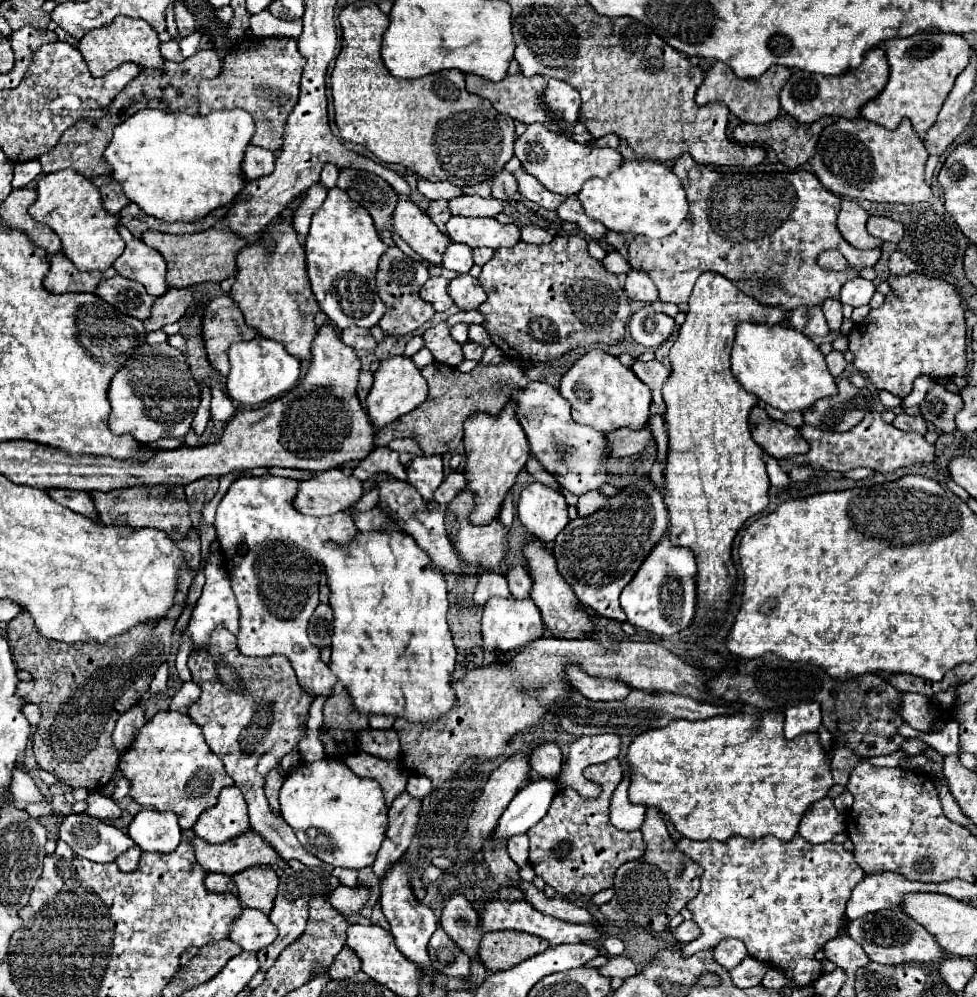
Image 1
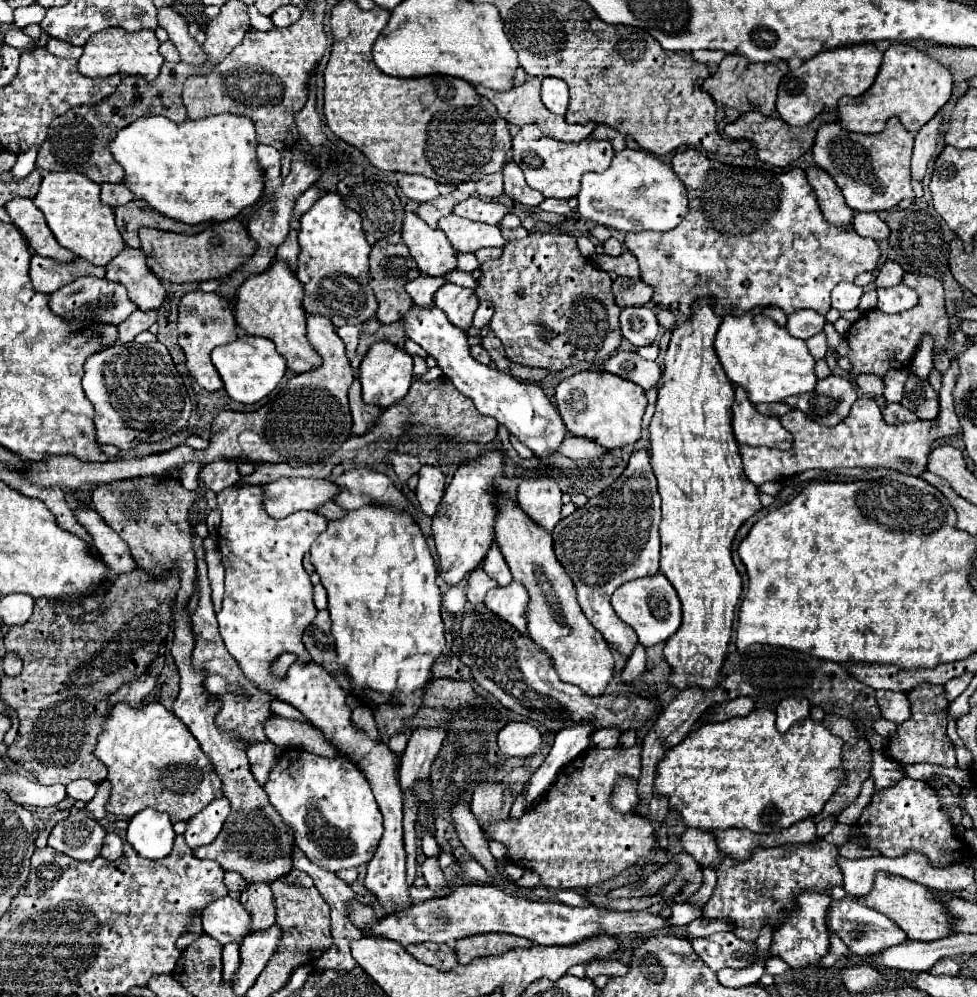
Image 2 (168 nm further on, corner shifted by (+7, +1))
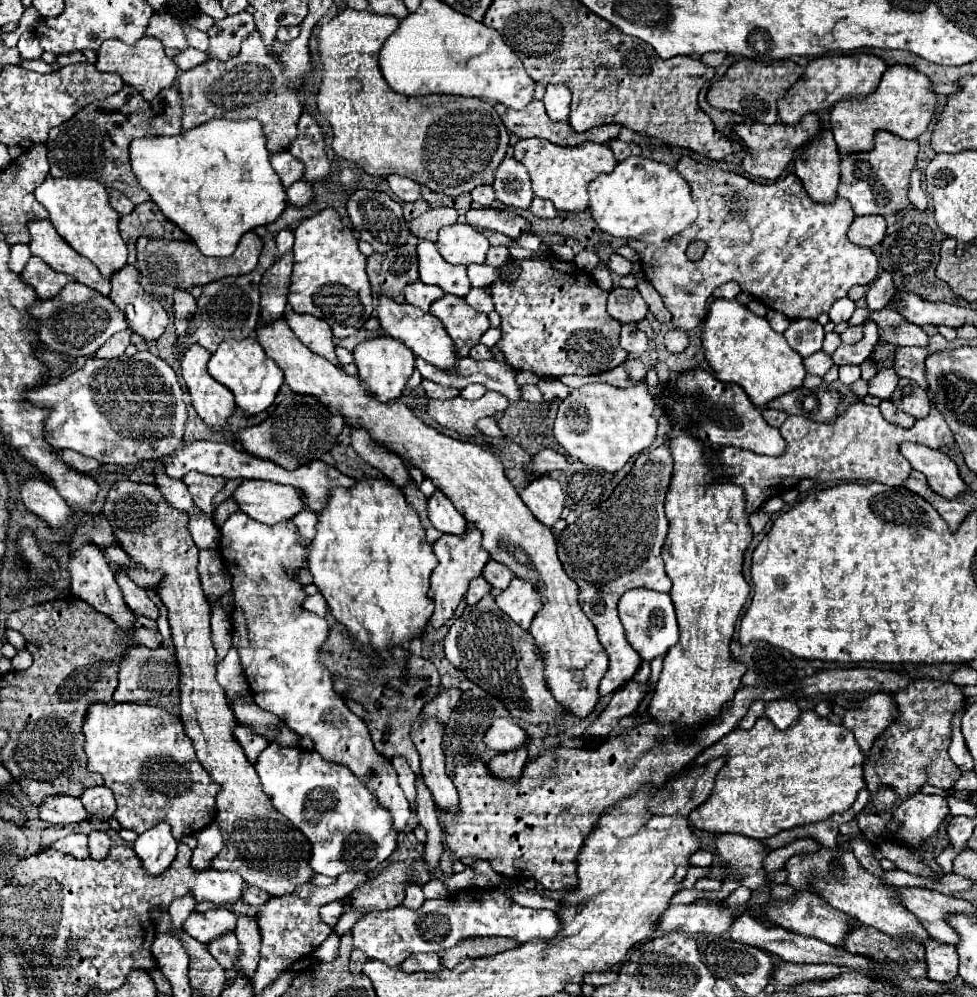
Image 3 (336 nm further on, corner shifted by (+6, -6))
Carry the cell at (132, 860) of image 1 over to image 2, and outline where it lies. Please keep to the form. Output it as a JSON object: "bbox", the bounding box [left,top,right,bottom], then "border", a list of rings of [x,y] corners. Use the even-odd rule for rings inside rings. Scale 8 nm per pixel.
{"bbox":[100,834,124,860],"border":[[[108,834],[100,856],[106,860],[118,860],[122,858],[122,852],[124,852],[124,840],[118,834]]]}

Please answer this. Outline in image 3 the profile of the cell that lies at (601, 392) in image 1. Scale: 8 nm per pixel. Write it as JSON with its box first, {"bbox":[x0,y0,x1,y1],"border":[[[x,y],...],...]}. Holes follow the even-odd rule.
{"bbox":[553,383,657,473],"border":[[[637,383],[629,389],[611,385],[585,385],[573,389],[565,401],[561,401],[553,437],[577,461],[599,467],[609,473],[617,473],[633,455],[653,445],[657,437],[657,419],[653,415],[655,401],[645,383]]]}

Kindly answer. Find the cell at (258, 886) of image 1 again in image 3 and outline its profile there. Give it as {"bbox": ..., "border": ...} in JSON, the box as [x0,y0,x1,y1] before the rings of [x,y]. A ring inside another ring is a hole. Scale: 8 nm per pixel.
{"bbox":[235,915,261,981],"border":[[[247,915],[239,917],[235,933],[239,939],[239,961],[235,963],[235,967],[239,975],[251,981],[259,963],[259,949],[261,949],[261,933],[257,927],[257,919]]]}

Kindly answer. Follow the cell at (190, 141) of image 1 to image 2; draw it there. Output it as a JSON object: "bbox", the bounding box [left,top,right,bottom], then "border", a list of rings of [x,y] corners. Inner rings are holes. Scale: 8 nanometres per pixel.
{"bbox":[108,114,264,222],"border":[[[218,114],[202,120],[184,120],[174,124],[166,116],[144,116],[134,120],[130,126],[122,128],[116,138],[108,144],[114,160],[124,170],[124,184],[134,194],[134,198],[146,200],[150,208],[162,212],[164,216],[186,222],[224,222],[244,208],[254,206],[264,194],[264,178],[256,162],[256,134],[254,124],[246,116]]]}

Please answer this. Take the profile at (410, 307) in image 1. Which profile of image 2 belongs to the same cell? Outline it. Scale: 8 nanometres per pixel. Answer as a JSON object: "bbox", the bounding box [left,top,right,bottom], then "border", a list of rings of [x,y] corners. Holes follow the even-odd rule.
{"bbox":[370,244,420,324],"border":[[[374,244],[372,248],[372,254],[370,254],[370,286],[376,294],[376,300],[378,300],[378,312],[376,312],[376,318],[382,322],[382,324],[392,324],[392,322],[398,322],[402,320],[408,310],[412,308],[412,298],[406,294],[404,286],[418,278],[420,276],[420,270],[418,266],[414,264],[414,258],[410,256],[406,244]]]}

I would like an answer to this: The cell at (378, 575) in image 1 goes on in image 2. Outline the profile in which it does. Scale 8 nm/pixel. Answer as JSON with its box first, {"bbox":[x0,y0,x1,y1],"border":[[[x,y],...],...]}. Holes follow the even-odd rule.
{"bbox":[310,508,446,696],"border":[[[358,508],[358,510],[350,510],[346,512],[346,520],[332,520],[328,524],[328,530],[324,530],[312,544],[310,548],[312,554],[312,564],[320,576],[322,586],[328,592],[328,612],[332,616],[332,636],[336,642],[336,654],[338,654],[338,662],[344,666],[346,674],[352,678],[354,684],[358,686],[366,686],[374,692],[380,692],[384,696],[394,696],[394,694],[412,694],[418,688],[426,688],[428,684],[432,684],[432,666],[434,662],[444,654],[446,648],[446,640],[444,640],[444,622],[442,622],[442,614],[440,614],[440,606],[442,606],[442,594],[440,588],[436,584],[438,578],[438,568],[434,564],[434,558],[426,546],[426,540],[418,528],[418,524],[410,524],[410,520],[406,520],[406,516],[398,516],[398,512],[390,512],[388,508]]]}

